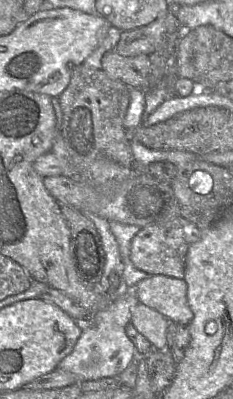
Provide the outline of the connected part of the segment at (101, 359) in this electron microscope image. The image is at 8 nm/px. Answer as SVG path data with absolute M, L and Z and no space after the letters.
M129 288L126 293L121 295L109 307L90 315L91 324L83 326L82 333L70 354L63 358L57 369L76 374L80 382L96 380L105 377L118 376L129 364L137 359L137 349L125 332L126 325L131 321L132 310L139 303L134 290Z

